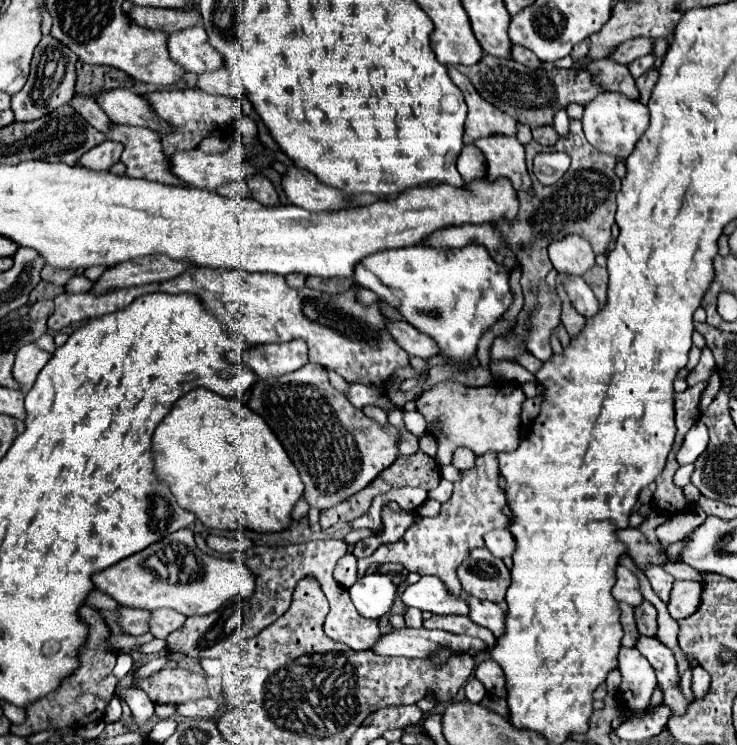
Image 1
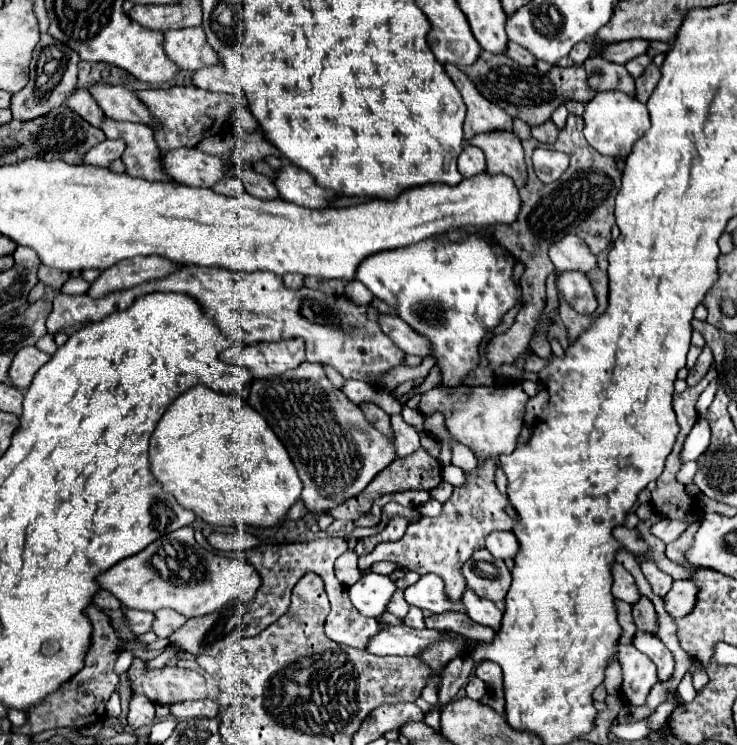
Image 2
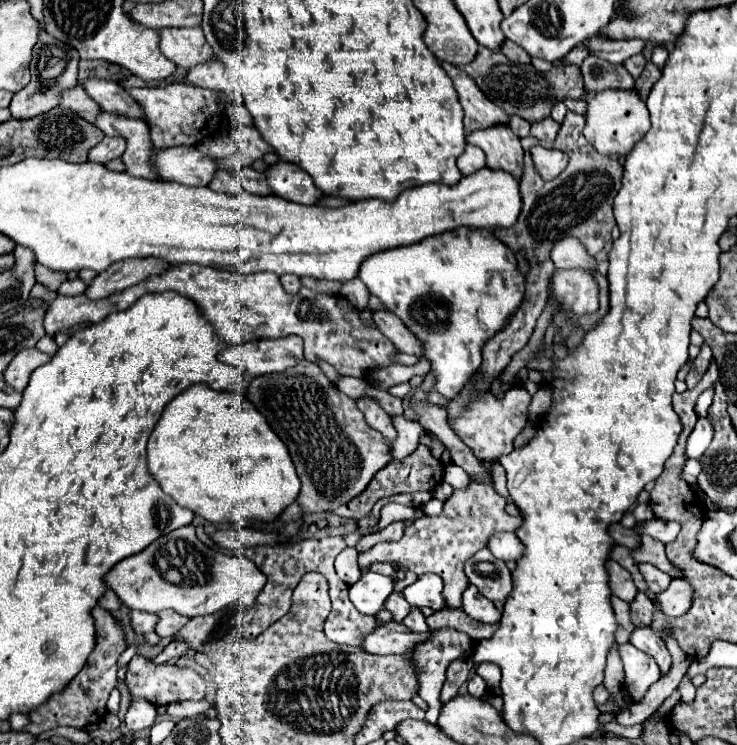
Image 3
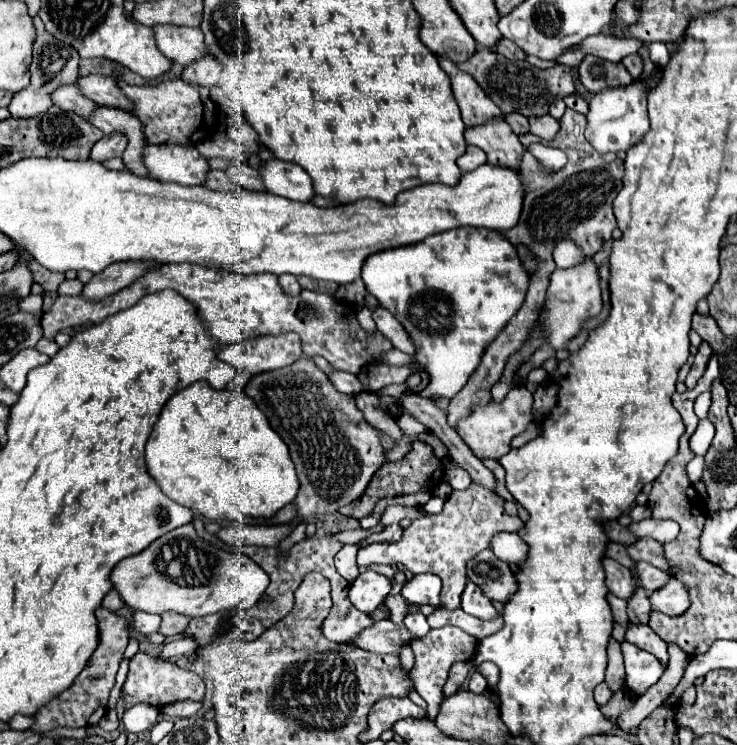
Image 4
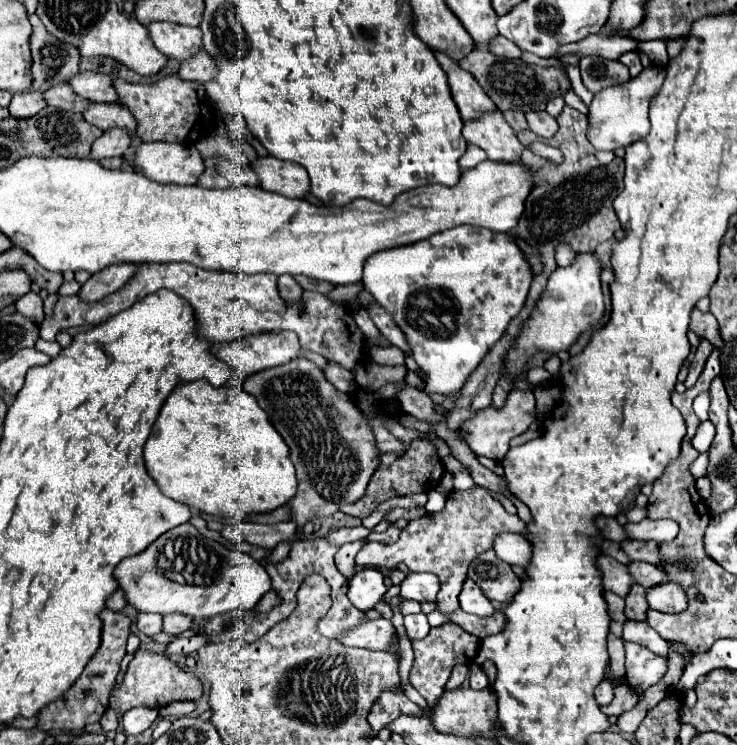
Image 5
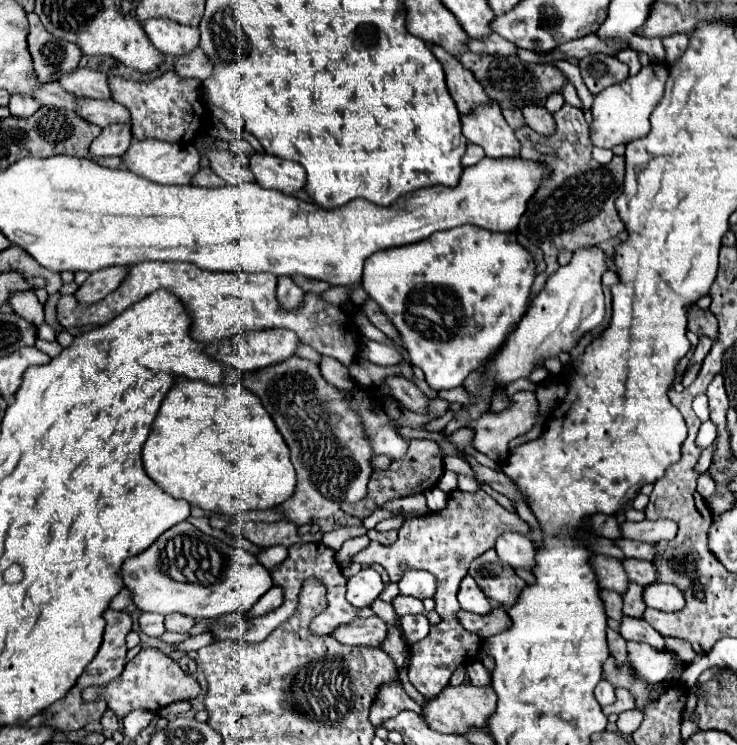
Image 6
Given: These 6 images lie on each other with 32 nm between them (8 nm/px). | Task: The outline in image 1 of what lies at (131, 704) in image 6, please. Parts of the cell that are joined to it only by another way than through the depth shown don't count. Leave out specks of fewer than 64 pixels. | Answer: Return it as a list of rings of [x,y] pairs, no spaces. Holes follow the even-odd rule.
[[[134,668],[132,676],[134,686],[144,690],[154,704],[184,704],[208,696],[206,678],[184,668],[162,668],[148,678],[136,678]]]

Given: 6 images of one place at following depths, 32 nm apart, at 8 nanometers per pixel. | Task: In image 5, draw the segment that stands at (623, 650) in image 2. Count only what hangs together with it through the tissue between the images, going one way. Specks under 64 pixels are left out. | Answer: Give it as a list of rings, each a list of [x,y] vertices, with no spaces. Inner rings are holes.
[[[626,642],[626,674],[630,684],[640,684],[644,690],[658,684],[668,670],[668,656],[658,656],[642,644]]]

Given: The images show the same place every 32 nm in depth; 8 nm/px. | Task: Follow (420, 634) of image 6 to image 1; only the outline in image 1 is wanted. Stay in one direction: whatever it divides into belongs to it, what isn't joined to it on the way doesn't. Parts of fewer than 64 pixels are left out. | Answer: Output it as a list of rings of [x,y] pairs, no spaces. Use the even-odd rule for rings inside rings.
[[[408,608],[408,612],[404,614],[404,620],[406,620],[406,626],[410,628],[422,628],[422,612],[416,608]]]

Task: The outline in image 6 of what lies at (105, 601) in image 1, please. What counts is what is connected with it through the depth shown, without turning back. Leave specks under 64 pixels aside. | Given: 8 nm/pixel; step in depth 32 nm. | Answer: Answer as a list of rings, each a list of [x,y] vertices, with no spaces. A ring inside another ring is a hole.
[[[122,588],[120,594],[112,600],[110,608],[112,608],[112,610],[124,610],[128,604],[132,604],[132,592],[130,592],[128,588]]]

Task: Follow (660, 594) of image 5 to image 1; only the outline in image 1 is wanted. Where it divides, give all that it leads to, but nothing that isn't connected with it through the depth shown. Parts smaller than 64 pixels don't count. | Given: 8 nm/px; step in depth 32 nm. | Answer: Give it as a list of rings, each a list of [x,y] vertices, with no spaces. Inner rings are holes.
[[[674,582],[674,588],[670,592],[668,600],[668,612],[674,620],[680,620],[684,616],[690,616],[696,612],[696,604],[700,604],[700,584],[698,582]]]

